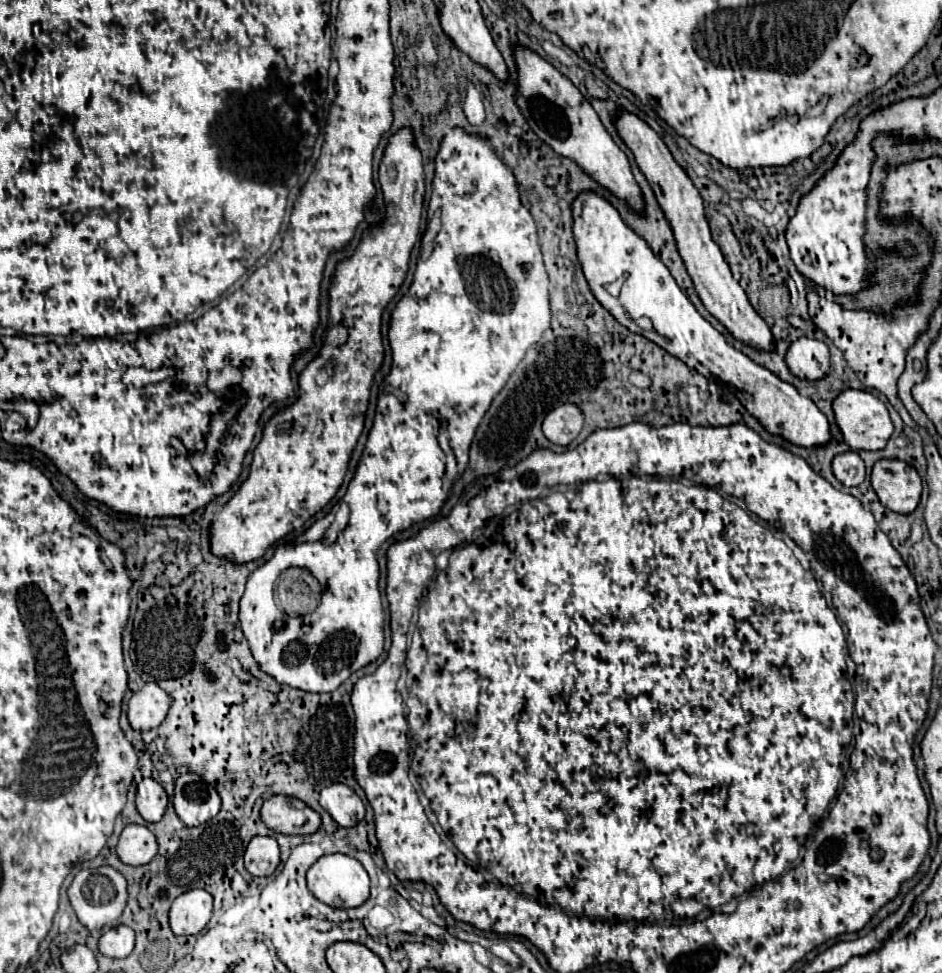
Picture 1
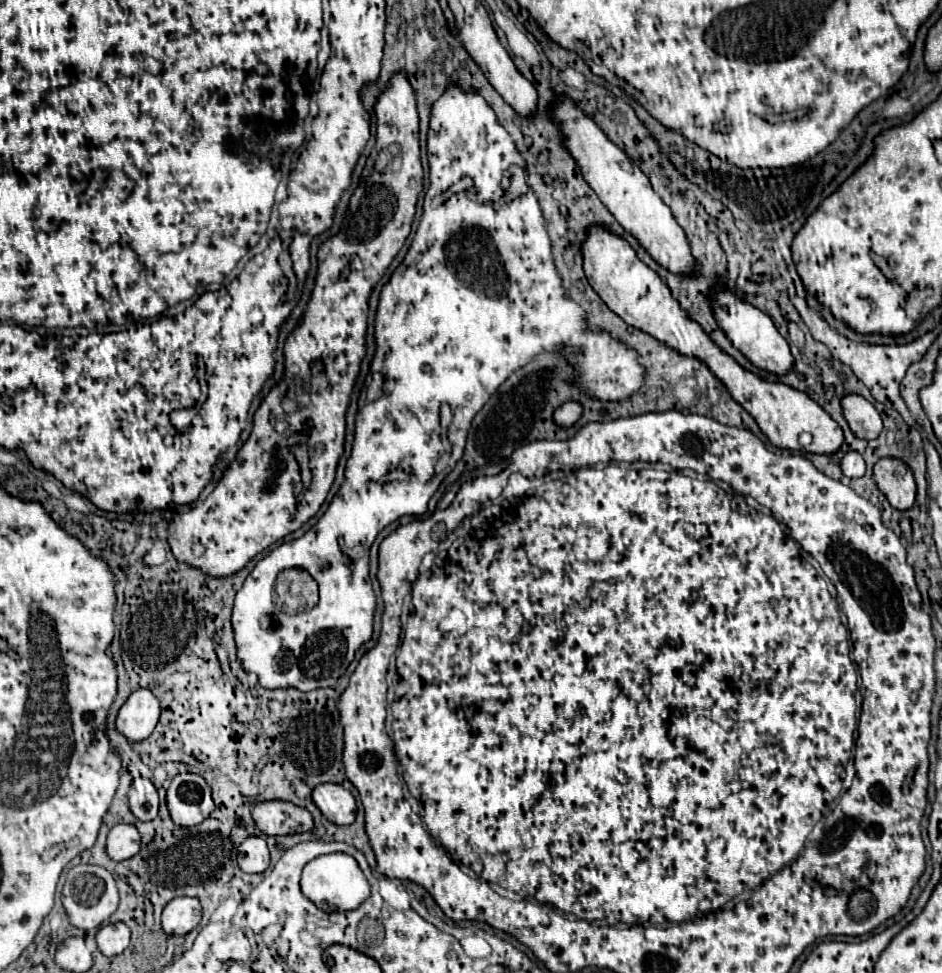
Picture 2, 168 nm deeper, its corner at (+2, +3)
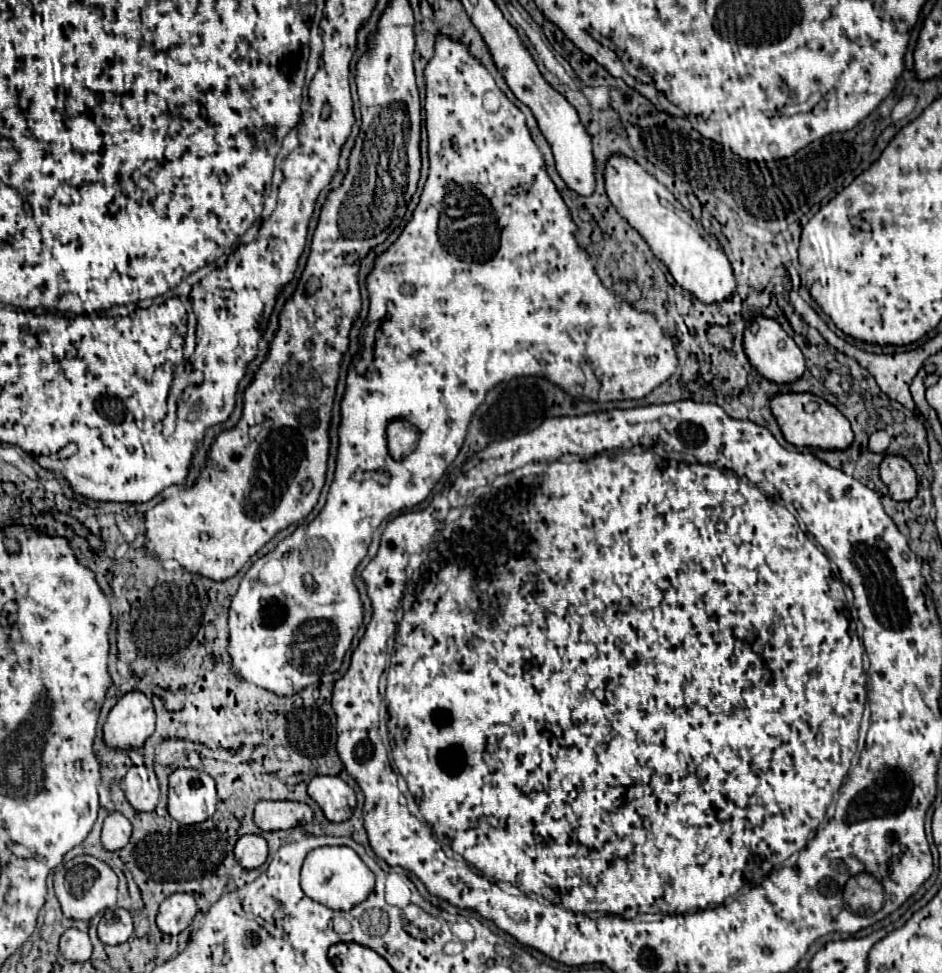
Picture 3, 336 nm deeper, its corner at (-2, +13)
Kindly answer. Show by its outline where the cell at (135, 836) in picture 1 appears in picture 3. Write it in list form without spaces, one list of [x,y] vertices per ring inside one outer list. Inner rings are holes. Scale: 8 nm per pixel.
[[[109,813],[103,823],[101,843],[107,851],[117,851],[129,843],[131,837],[131,823],[121,813]]]

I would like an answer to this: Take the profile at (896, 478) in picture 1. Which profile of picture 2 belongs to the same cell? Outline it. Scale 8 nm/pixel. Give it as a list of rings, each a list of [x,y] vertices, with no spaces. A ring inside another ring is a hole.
[[[879,459],[873,467],[873,481],[895,509],[907,511],[913,507],[917,493],[915,479],[901,459]]]

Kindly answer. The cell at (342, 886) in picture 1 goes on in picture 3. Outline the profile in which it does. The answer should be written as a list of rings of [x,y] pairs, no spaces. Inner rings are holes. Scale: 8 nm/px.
[[[317,847],[313,849],[301,869],[301,889],[313,901],[333,909],[349,911],[357,903],[365,901],[375,887],[375,877],[361,857],[351,847]]]

